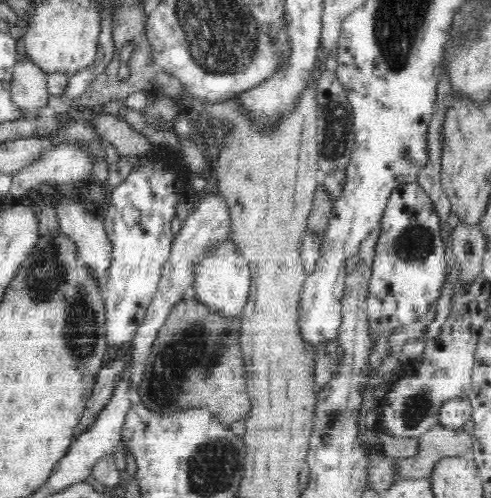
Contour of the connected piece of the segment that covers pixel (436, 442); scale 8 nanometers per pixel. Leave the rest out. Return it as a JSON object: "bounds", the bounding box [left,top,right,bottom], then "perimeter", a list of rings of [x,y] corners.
{"bounds":[394,426,473,481],"perimeter":[[[434,426],[418,440],[418,452],[410,458],[394,462],[396,481],[402,479],[429,479],[434,466],[444,457],[467,456],[473,447],[472,434],[462,429]]]}

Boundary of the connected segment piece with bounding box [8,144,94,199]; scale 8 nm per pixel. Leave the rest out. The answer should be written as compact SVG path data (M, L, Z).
M60 144L60 146L50 146L48 150L44 150L42 154L24 166L22 170L18 170L12 176L12 187L8 192L11 199L25 196L27 193L35 192L38 188L45 186L54 186L62 184L70 184L78 182L78 180L86 180L92 175L94 166L94 158L84 151L77 144Z

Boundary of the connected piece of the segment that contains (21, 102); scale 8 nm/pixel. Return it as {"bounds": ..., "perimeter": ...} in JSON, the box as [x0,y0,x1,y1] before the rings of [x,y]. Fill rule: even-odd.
{"bounds":[11,56,48,115],"perimeter":[[[27,56],[20,58],[14,66],[11,80],[11,94],[14,105],[24,113],[29,115],[38,112],[48,104],[47,74],[43,73],[38,66],[31,62]]]}

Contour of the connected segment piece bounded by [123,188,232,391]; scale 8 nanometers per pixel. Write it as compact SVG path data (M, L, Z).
M214 188L200 194L194 211L182 221L180 231L173 238L169 258L165 262L163 275L159 280L159 287L132 340L132 347L130 348L131 361L123 372L126 379L130 381L132 391L136 391L137 386L141 383L145 362L152 352L151 348L154 340L156 340L158 330L162 328L169 312L176 306L176 303L190 296L191 283L194 280L194 268L198 266L198 262L202 262L204 254L210 252L223 239L232 239L231 235L230 210L225 198Z

